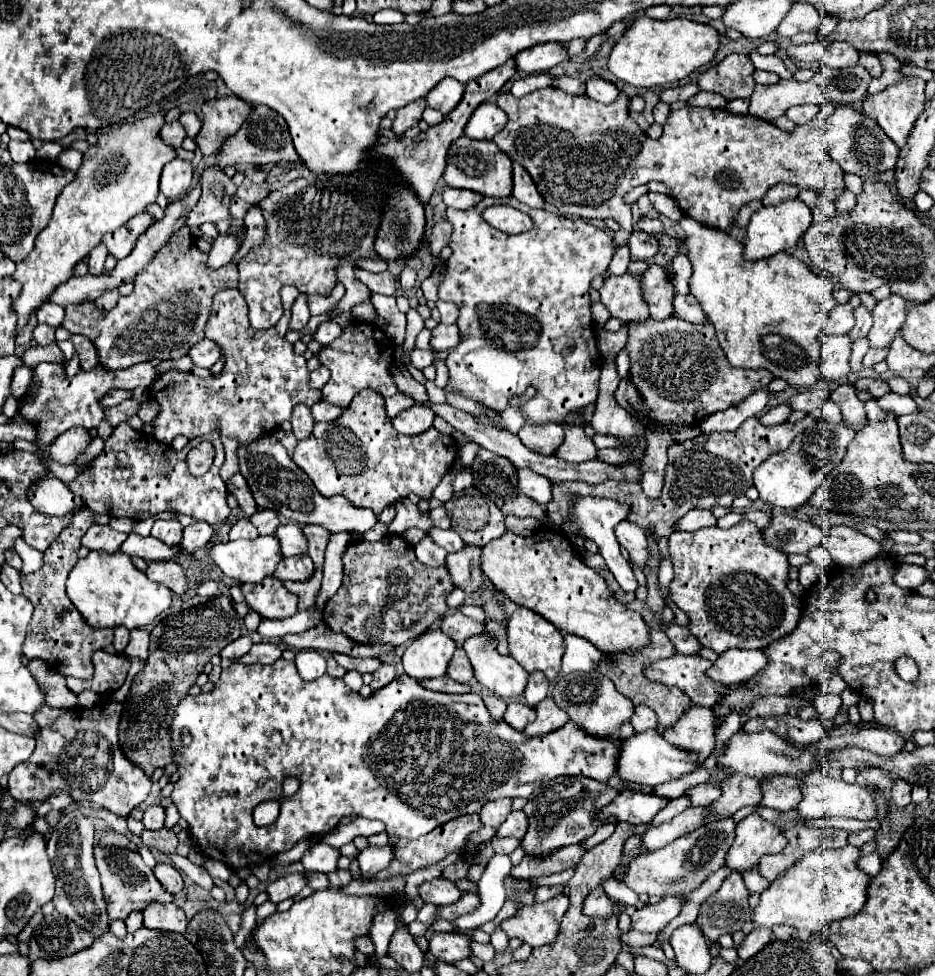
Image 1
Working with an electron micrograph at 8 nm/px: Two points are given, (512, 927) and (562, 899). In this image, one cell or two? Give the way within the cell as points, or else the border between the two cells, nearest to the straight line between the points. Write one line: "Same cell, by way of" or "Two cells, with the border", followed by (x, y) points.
Same cell, by way of (540, 916)

